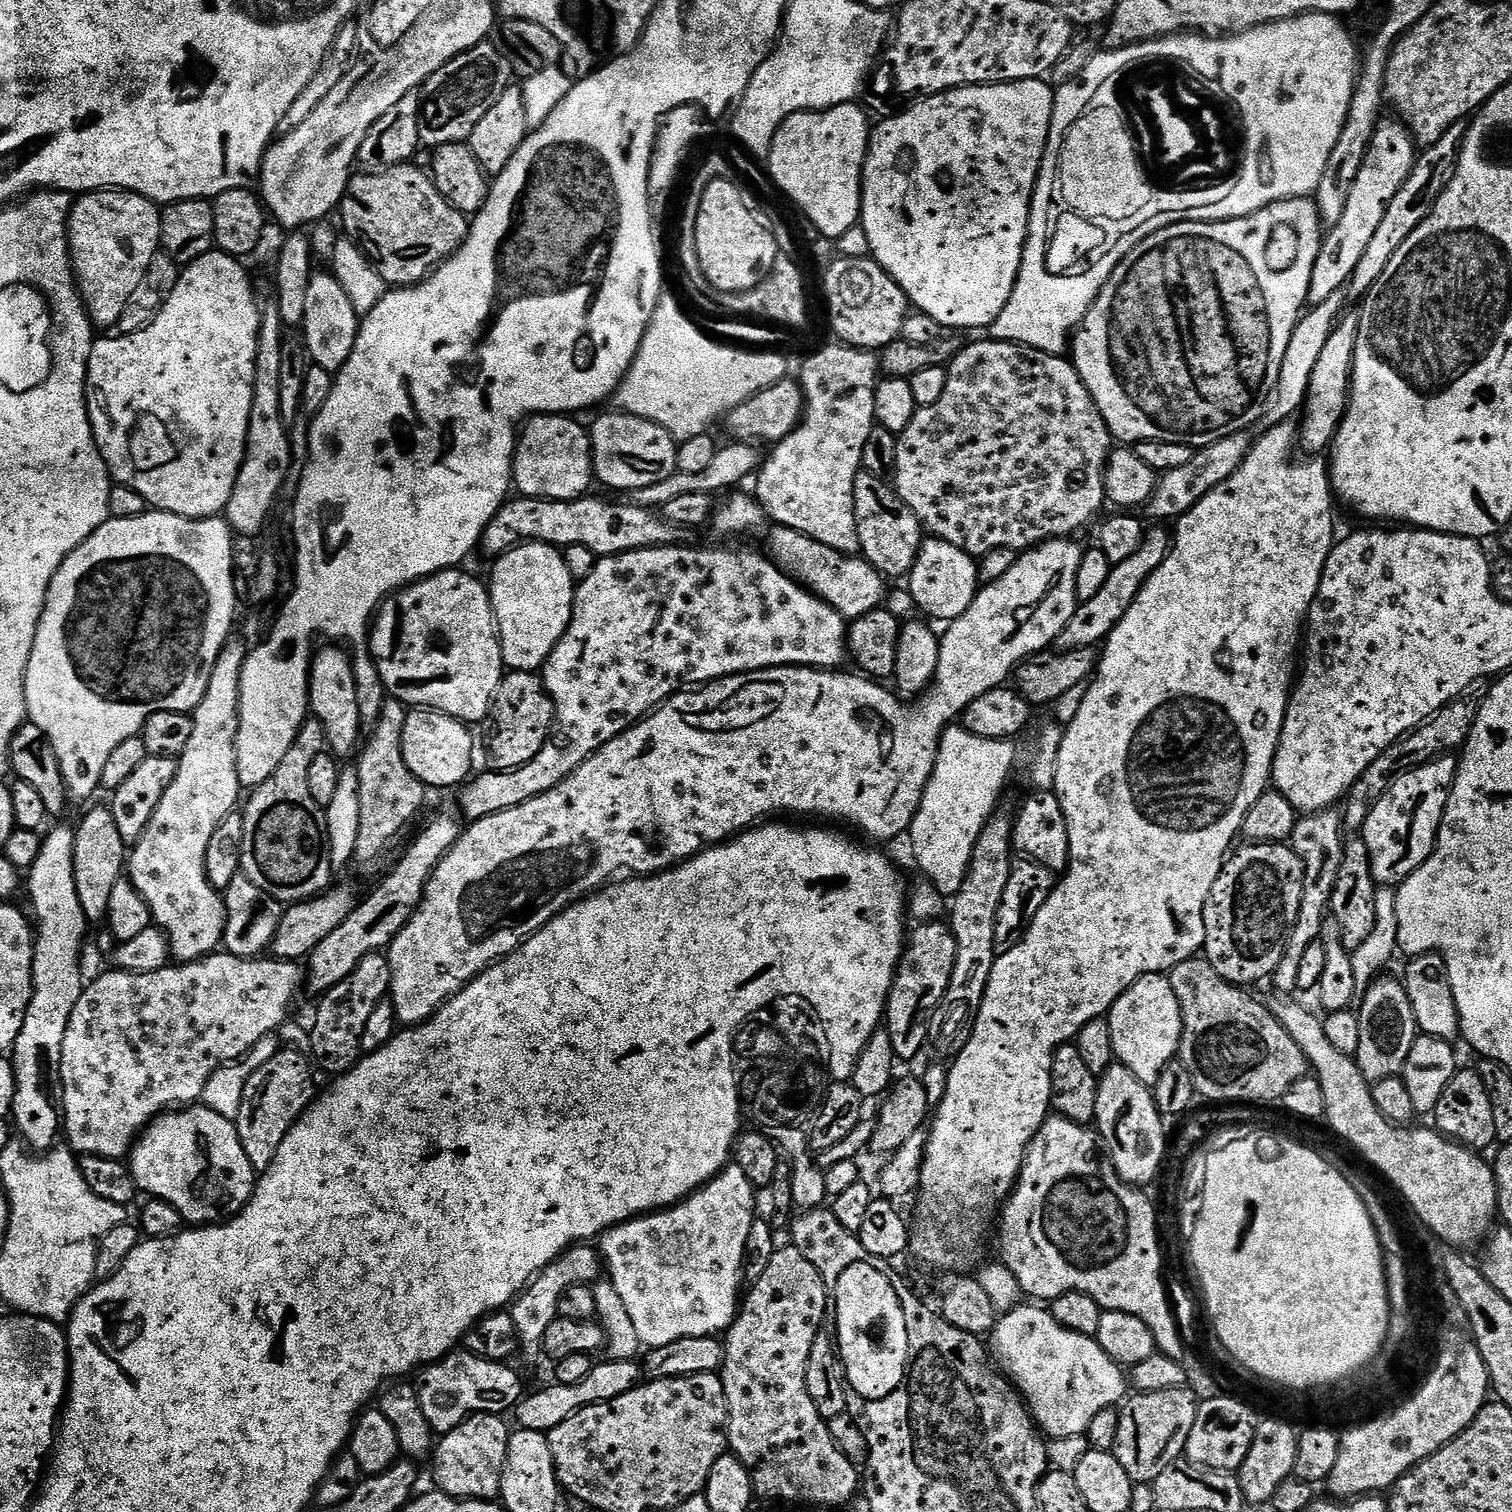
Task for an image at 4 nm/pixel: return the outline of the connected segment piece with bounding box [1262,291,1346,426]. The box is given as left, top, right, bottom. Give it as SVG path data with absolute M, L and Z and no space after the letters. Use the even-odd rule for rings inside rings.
M1343 291L1326 298L1326 302L1313 304L1301 315L1296 324L1294 334L1290 334L1290 346L1286 346L1286 358L1282 358L1282 370L1278 374L1276 390L1270 397L1270 403L1263 413L1262 420L1265 425L1283 424L1296 410L1305 405L1308 399L1310 374L1314 374L1314 366L1318 363L1318 354L1322 354L1326 346L1326 338L1330 338L1333 328L1336 327L1345 311L1346 296Z

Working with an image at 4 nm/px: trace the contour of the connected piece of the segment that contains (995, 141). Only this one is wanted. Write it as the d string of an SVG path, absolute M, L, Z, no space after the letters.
M1047 79L1038 80L1015 80L1009 84L974 84L963 88L951 88L949 92L940 92L936 96L925 96L923 100L915 101L905 112L900 112L897 116L892 116L889 120L884 120L880 125L875 125L874 131L870 136L868 146L868 159L864 162L864 179L862 181L862 203L860 206L860 215L862 217L862 225L869 239L869 250L871 259L881 264L884 271L890 274L890 278L894 278L894 282L908 295L909 305L915 311L930 314L930 318L934 318L934 322L940 324L941 329L948 328L984 328L991 329L992 323L998 318L998 314L1002 314L1002 310L1006 307L1006 302L1010 302L1010 294L1014 294L1014 286L1016 279L1020 273L1022 266L1023 248L1026 246L1026 238L1028 237L1028 223L1030 222L1030 210L1032 209L1032 195L1036 189L1036 179L1040 176L1040 164L1044 161L1044 151L1048 145L1048 135L1050 134L1050 126L1052 125L1052 111L1054 110L1053 85L1048 85Z

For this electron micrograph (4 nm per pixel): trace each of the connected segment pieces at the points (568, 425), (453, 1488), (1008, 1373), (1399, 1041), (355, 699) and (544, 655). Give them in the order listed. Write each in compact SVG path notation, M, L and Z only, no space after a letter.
M537 414L523 425L516 441L516 454L512 458L514 488L521 497L537 500L579 500L591 489L588 487L594 484L592 437L589 429L585 425L583 428L576 420L579 419L568 414Z
M481 1414L463 1420L454 1430L443 1433L434 1448L436 1460L436 1484L439 1491L458 1500L495 1501L500 1495L502 1470L506 1462L506 1450L510 1428L504 1425L500 1414Z
M1021 1306L997 1319L990 1333L991 1355L999 1371L1022 1394L1036 1427L1045 1437L1083 1437L1090 1422L1094 1422L1094 1414L1116 1408L1125 1399L1124 1391L1130 1388L1125 1369L1115 1364L1093 1337L1063 1328L1047 1307L1036 1307L1040 1308Z
M1377 978L1368 985L1364 1001L1358 1007L1362 1042L1358 1042L1354 1059L1369 1082L1401 1075L1406 1058L1410 1058L1410 1046L1414 1046L1418 1035L1414 1010L1403 983L1399 979L1384 979Z
M321 647L312 658L308 689L310 712L324 725L328 748L337 757L343 758L343 756L352 755L355 757L362 744L362 736L360 740L360 695L362 695L362 689L358 683L358 672L354 667L353 657L351 655L348 657L344 653L347 651L343 647L324 647L328 648L322 649L323 647Z
M529 542L511 548L493 564L490 595L504 667L539 673L572 621L576 589L570 570L566 570L563 551L555 544Z

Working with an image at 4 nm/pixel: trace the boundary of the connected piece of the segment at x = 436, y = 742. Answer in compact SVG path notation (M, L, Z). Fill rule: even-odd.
M409 711L402 730L402 758L406 758L406 766L429 789L463 785L473 771L472 732L463 720L455 720L445 712Z

